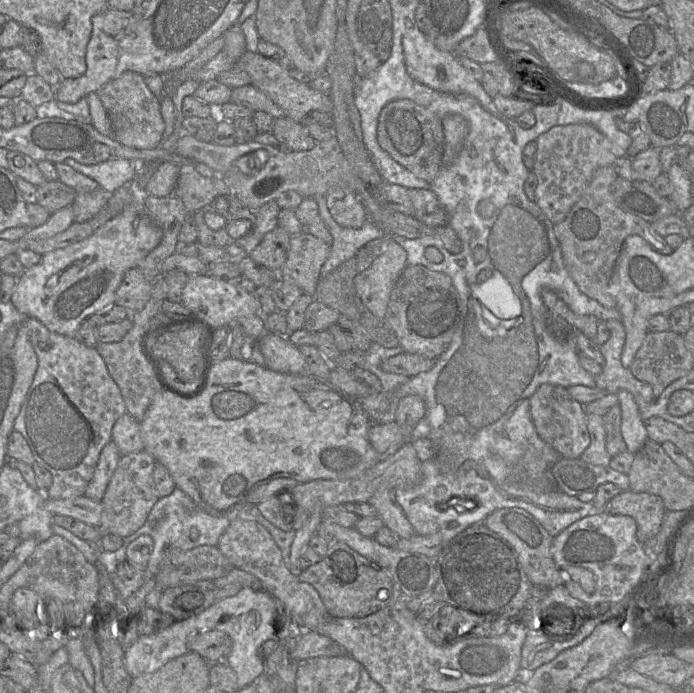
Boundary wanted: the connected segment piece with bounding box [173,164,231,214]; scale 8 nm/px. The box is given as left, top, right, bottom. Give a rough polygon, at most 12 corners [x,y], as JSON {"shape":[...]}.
{"shape":[[193,164],[179,168],[173,195],[194,214],[231,191],[221,176],[202,176]]}

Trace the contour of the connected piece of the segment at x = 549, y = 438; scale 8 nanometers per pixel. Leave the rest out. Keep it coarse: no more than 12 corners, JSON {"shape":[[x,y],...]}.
{"shape":[[567,388],[530,398],[538,436],[561,457],[590,444],[587,413]]}

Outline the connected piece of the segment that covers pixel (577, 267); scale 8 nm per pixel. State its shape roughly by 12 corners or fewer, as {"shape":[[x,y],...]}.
{"shape":[[598,168],[554,233],[582,293],[616,308],[608,285],[626,237],[673,251],[622,210]]}

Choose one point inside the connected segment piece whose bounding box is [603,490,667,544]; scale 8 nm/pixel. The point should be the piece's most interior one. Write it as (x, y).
(648, 510)

